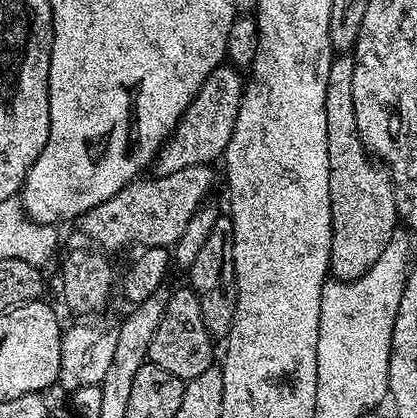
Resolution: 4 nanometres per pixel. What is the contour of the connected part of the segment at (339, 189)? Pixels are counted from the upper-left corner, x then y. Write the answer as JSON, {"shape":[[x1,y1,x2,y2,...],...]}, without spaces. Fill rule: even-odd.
{"shape":[[333,56,330,79,326,79,326,151,330,159,330,203,332,204,332,259,330,273,335,280,353,281,386,251,386,243,397,236,398,214,392,174,365,149,354,119,354,59]]}

